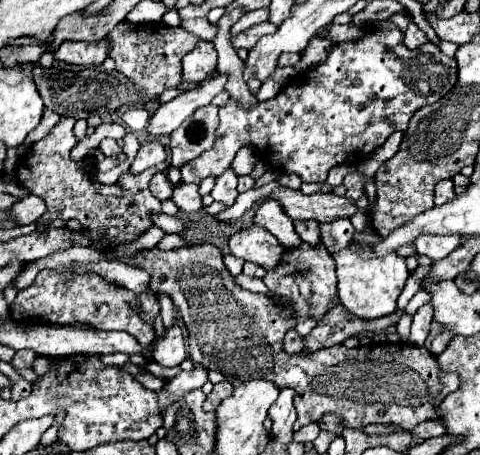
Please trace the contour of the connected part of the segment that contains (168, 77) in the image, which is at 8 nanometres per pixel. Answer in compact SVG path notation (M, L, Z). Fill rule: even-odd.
M128 21L118 23L108 35L106 41L110 43L108 55L116 61L116 69L132 79L138 89L142 89L148 97L160 95L168 87L192 89L198 85L188 85L182 81L182 57L192 51L202 39L184 27L152 27L152 25L134 25Z

